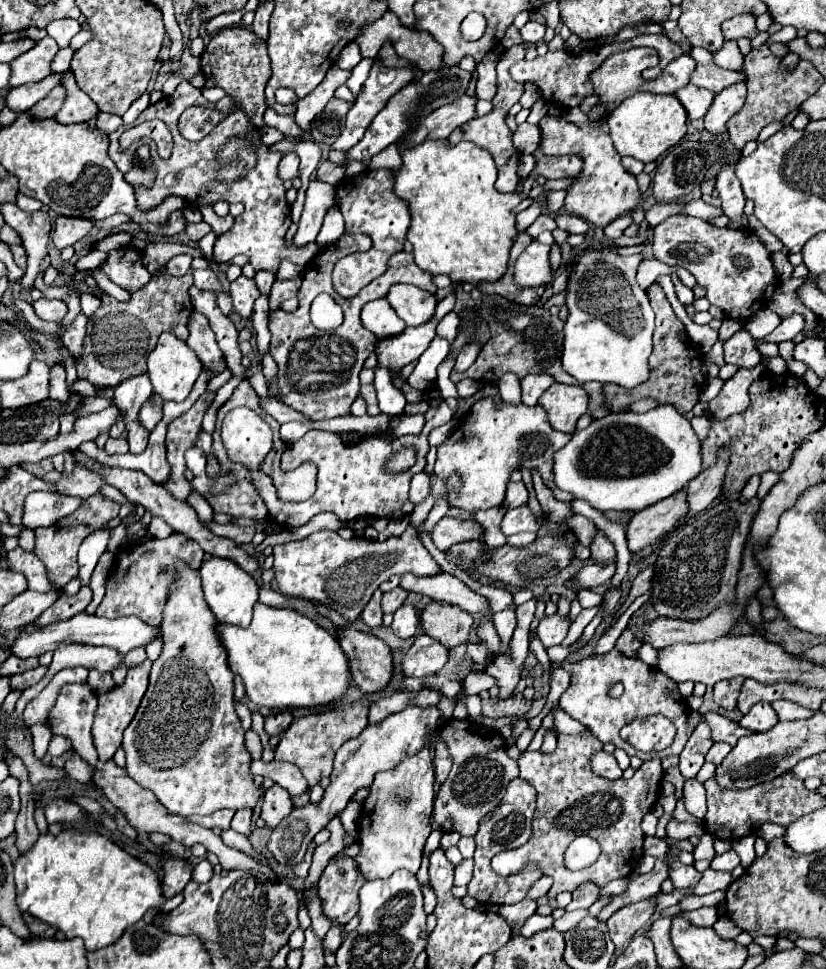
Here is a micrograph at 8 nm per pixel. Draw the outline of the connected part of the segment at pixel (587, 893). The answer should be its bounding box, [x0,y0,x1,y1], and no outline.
[566,882,598,910]

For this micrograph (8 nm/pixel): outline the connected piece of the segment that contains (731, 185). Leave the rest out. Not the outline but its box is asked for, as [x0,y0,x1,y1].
[716,164,746,220]

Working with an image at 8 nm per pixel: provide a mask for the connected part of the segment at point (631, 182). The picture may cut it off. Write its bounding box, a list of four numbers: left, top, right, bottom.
[538,116,641,228]

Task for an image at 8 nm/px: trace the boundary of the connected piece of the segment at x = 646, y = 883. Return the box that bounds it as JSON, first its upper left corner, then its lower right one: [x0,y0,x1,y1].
[598,860,668,922]

